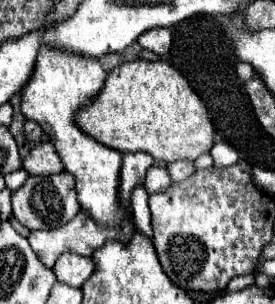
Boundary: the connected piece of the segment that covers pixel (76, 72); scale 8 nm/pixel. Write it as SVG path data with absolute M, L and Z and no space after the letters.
M42 44L36 56L36 68L32 70L28 84L24 84L20 98L22 98L22 114L30 120L36 120L42 126L42 130L50 136L50 142L56 146L64 162L64 170L76 178L76 192L80 206L98 224L120 226L128 218L128 212L120 204L118 196L118 174L120 174L122 154L118 150L112 150L96 142L92 136L88 136L74 124L76 110L82 108L94 94L100 92L104 80L106 72L102 70L96 58L78 56L74 52L64 52L60 48Z

